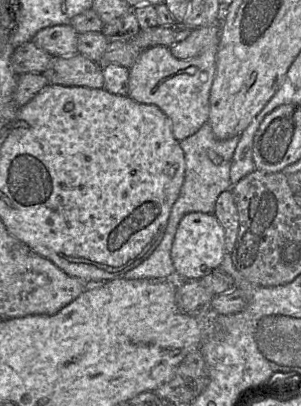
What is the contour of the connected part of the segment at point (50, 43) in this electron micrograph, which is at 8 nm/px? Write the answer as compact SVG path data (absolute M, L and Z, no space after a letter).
M56 25L40 30L32 41L53 57L78 54L78 33L72 25Z

